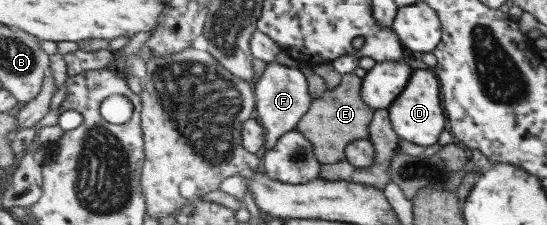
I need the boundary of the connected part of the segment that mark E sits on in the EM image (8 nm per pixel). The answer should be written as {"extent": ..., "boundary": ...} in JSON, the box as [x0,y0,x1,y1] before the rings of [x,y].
{"extent":[296,73,375,164],"boundary":[[[355,73],[342,76],[337,87],[328,89],[322,98],[315,99],[310,110],[300,120],[296,130],[308,137],[315,146],[315,153],[322,164],[346,162],[346,144],[358,139],[370,139],[370,126],[374,120],[375,109],[368,106],[361,95],[363,78]]]}

